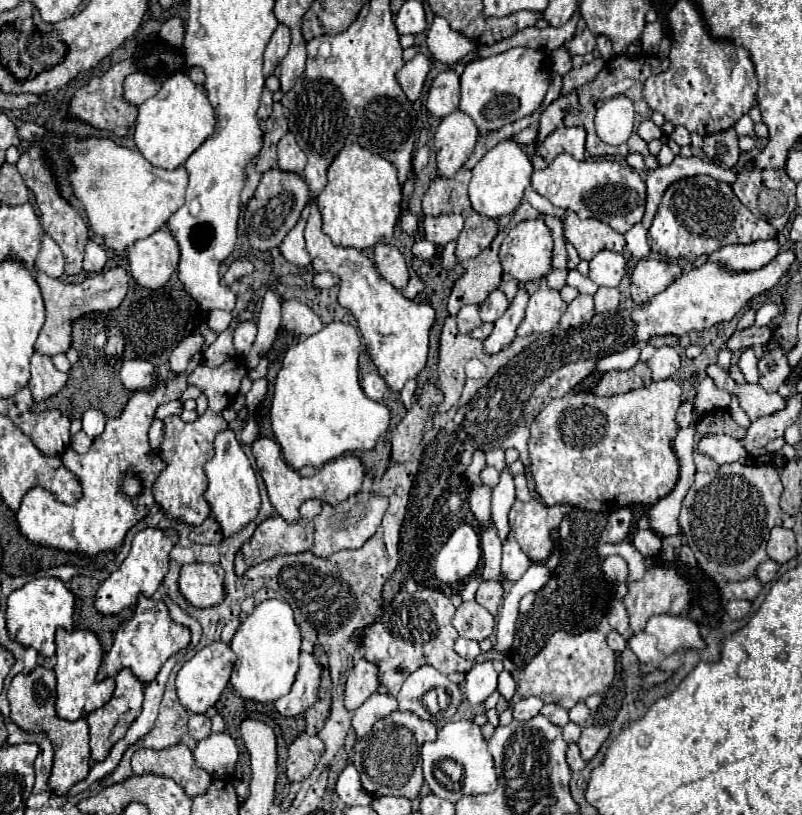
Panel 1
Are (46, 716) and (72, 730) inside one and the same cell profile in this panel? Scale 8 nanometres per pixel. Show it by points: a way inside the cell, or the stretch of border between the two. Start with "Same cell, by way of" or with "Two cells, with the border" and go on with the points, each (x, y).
Same cell, by way of (59, 728)

